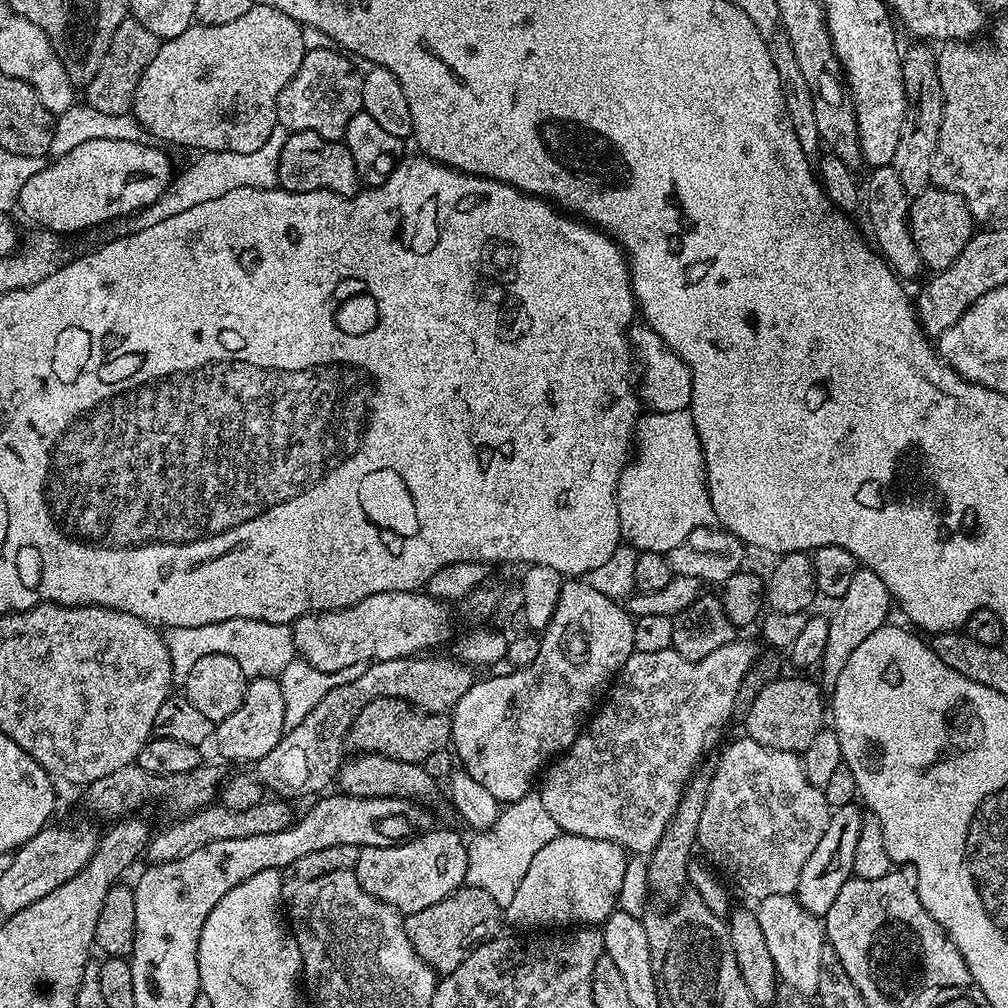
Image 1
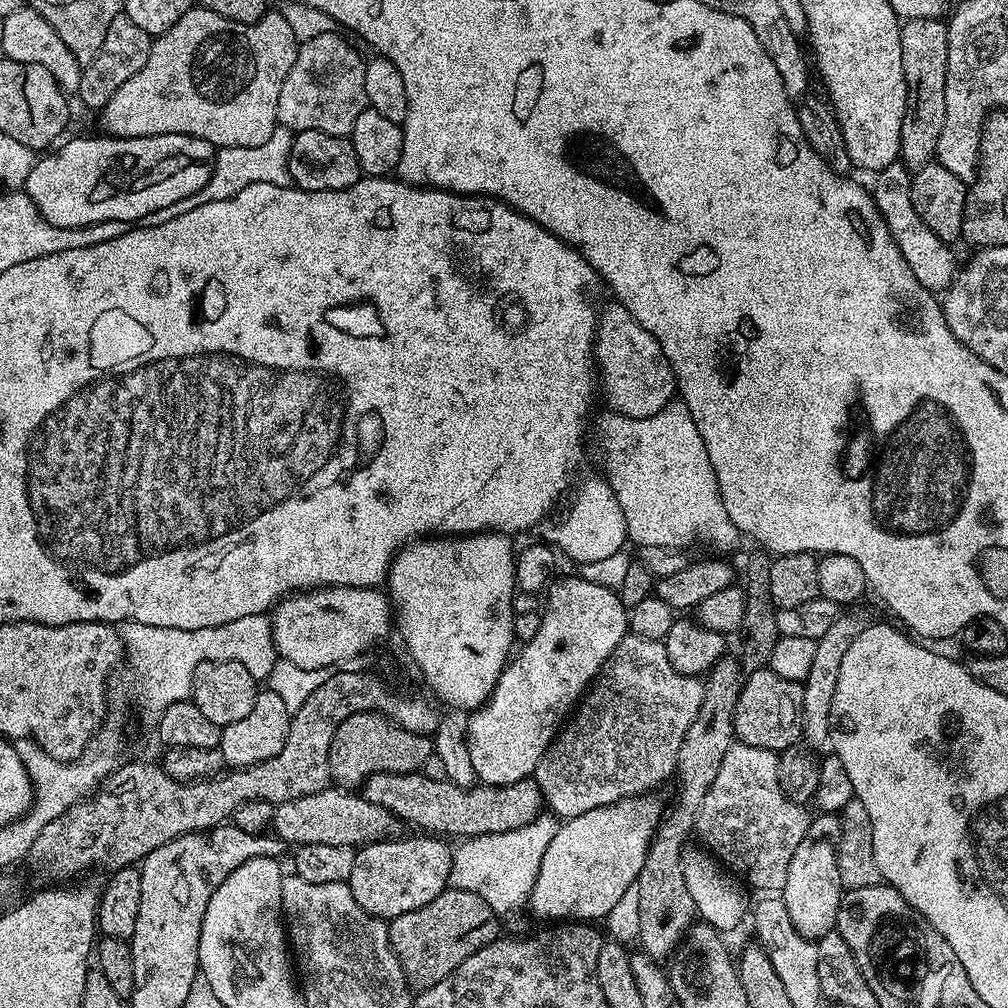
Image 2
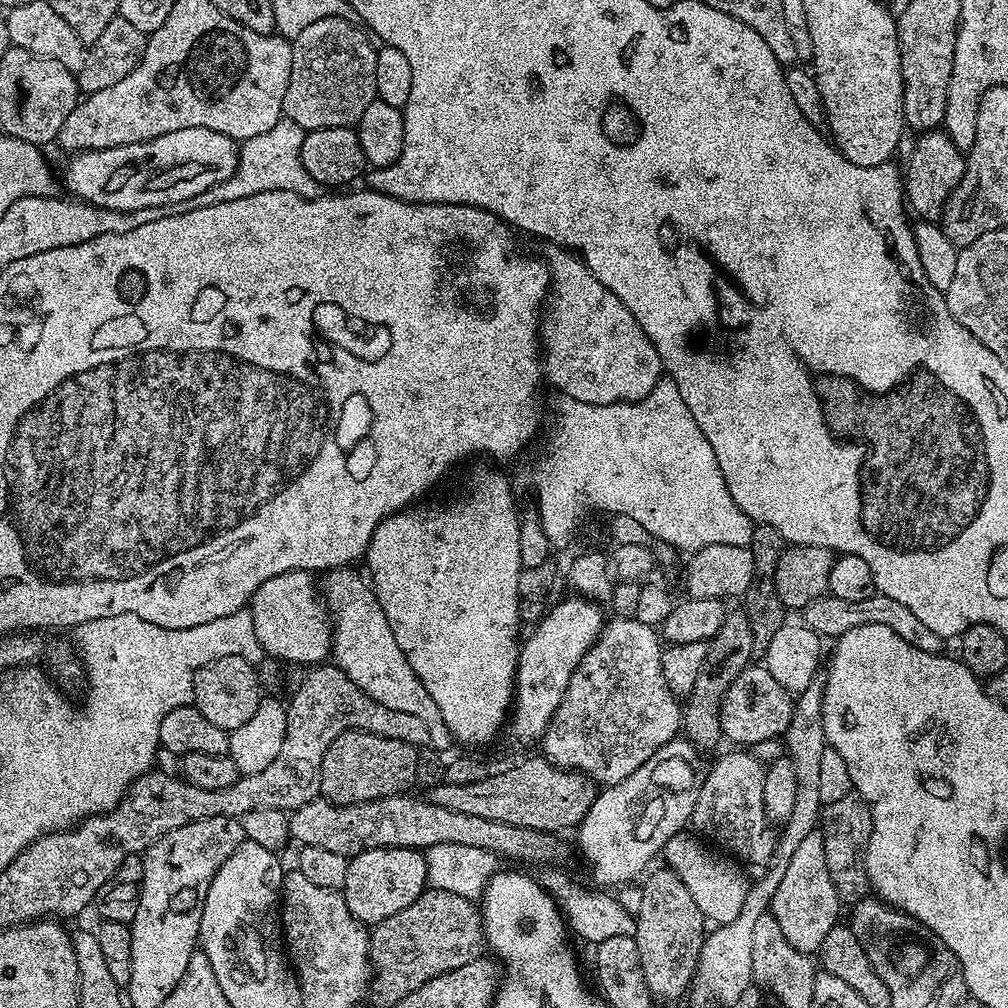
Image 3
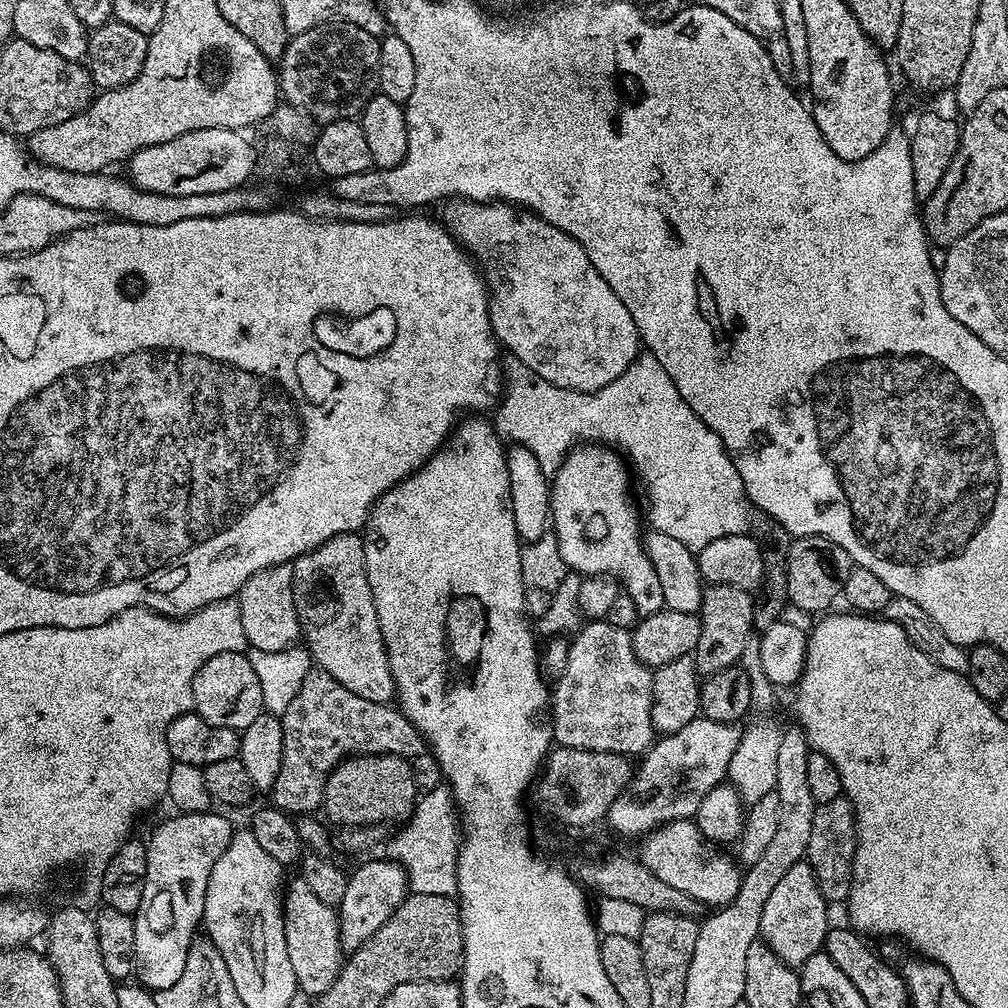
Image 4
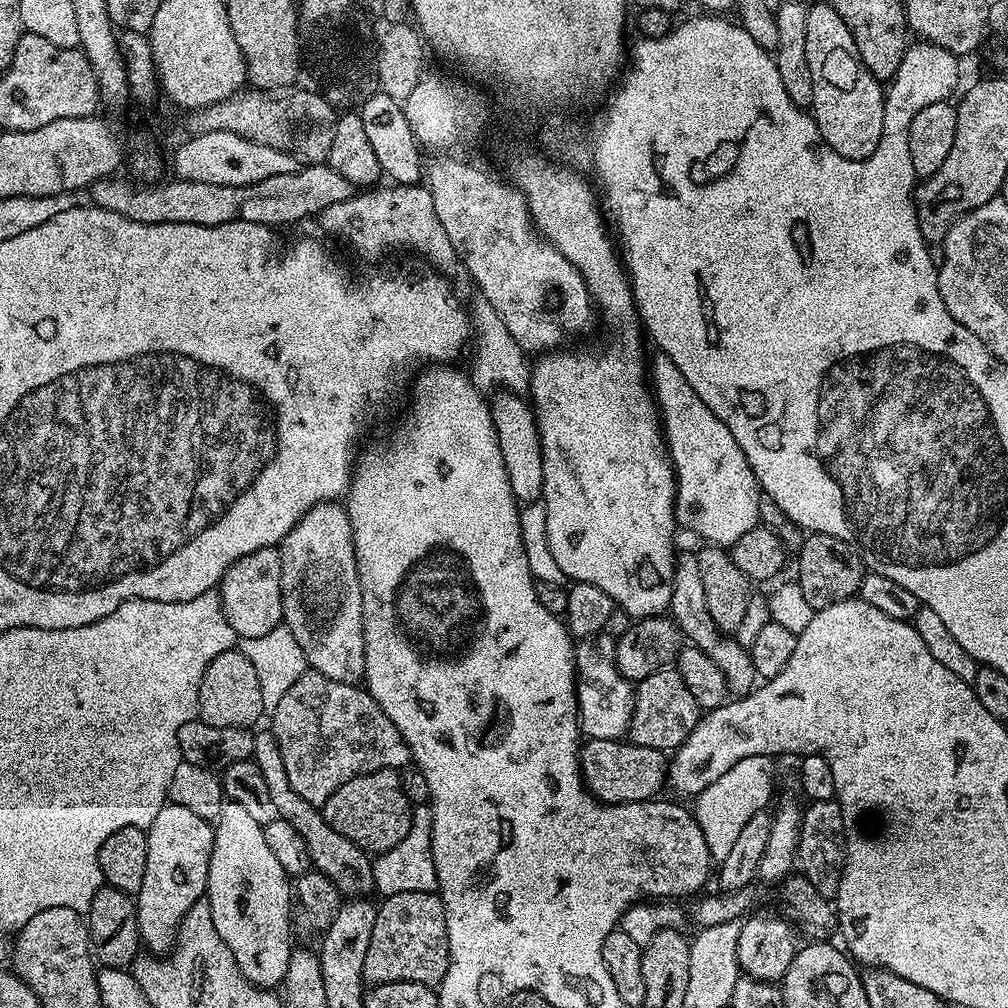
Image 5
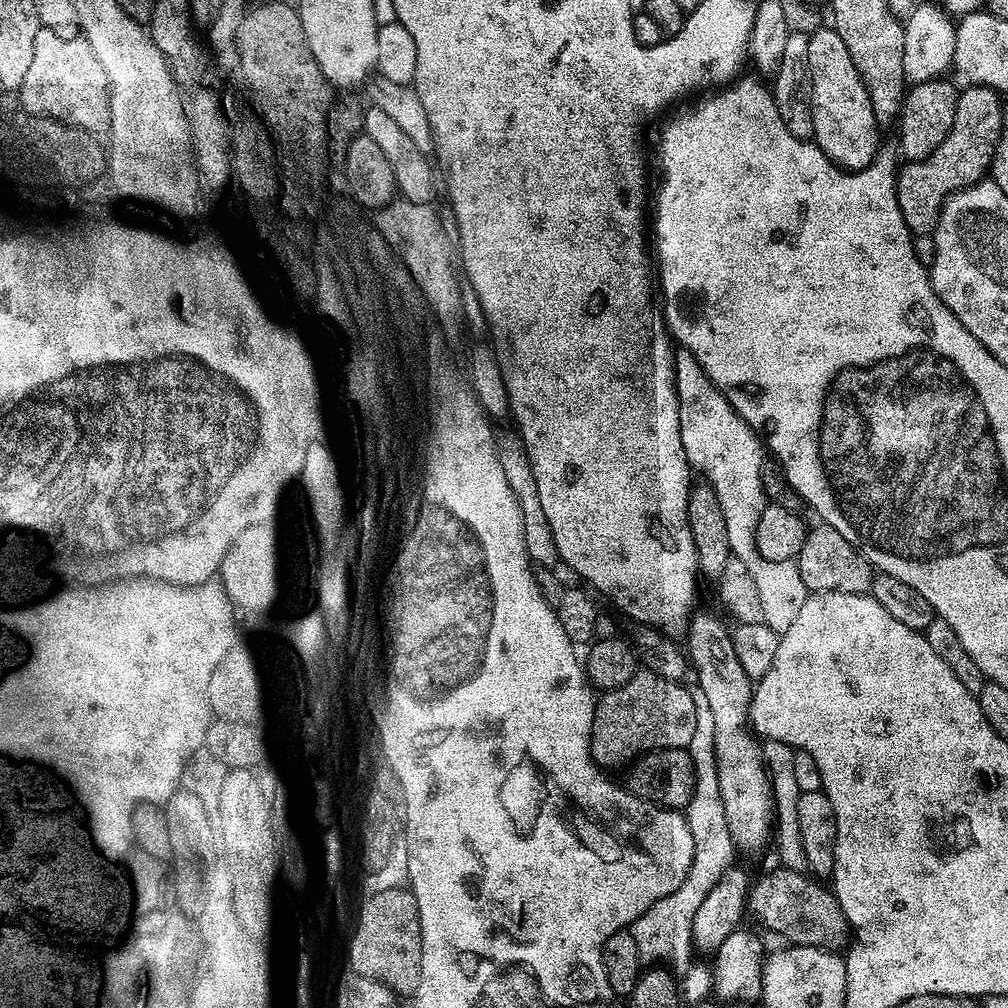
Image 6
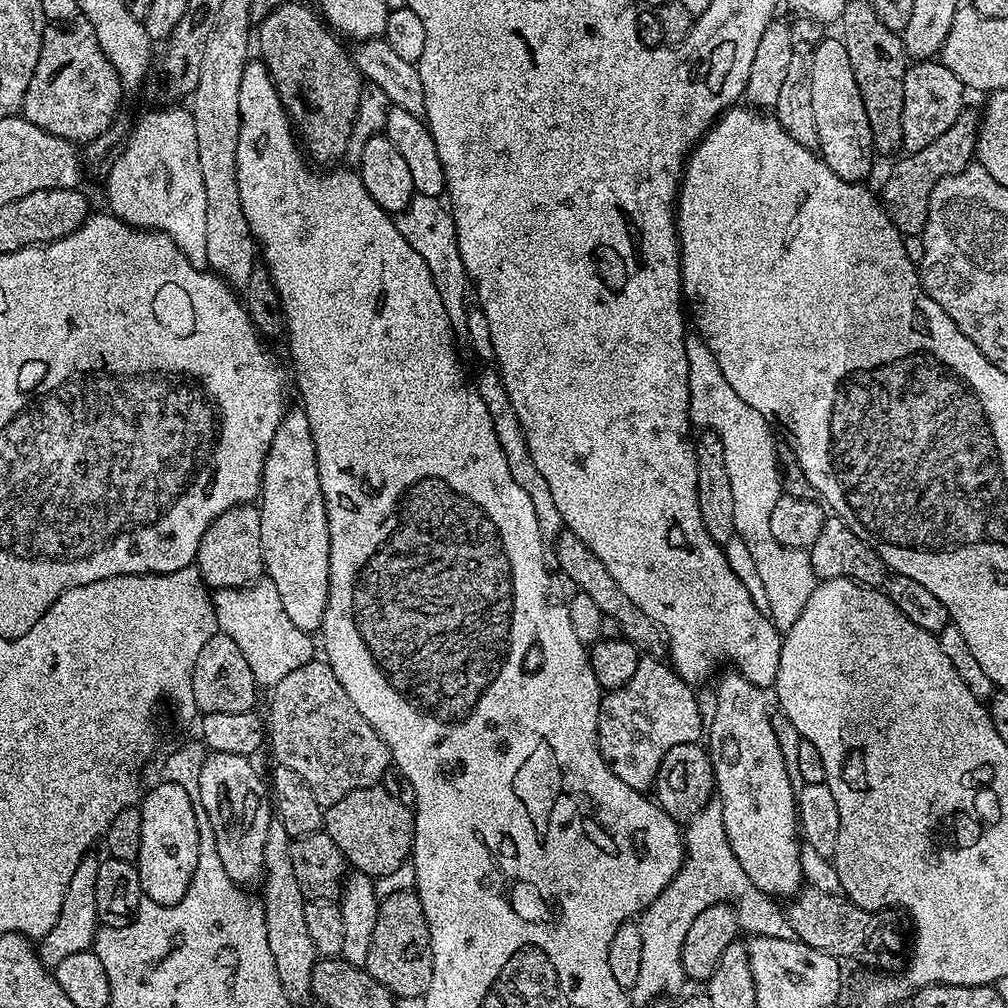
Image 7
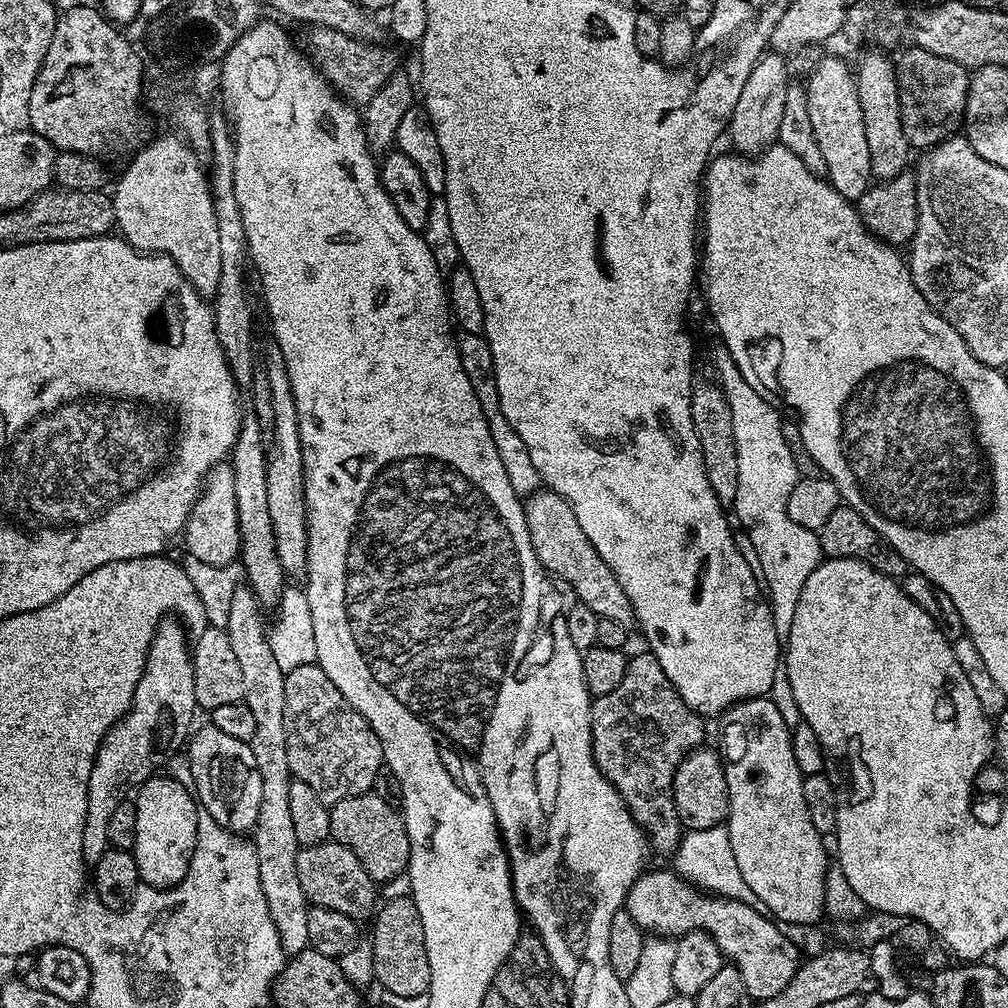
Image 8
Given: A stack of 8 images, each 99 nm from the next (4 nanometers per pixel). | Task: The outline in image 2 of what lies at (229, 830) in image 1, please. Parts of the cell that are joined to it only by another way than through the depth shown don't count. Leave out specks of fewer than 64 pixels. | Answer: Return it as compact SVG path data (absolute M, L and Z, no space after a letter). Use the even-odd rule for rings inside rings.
M329 786L320 792L275 805L272 809L270 832L285 845L299 846L326 842L330 846L356 848L375 844L377 840L389 839L395 833L392 831L396 826L398 820L391 812L382 806L376 806L362 794L339 786Z

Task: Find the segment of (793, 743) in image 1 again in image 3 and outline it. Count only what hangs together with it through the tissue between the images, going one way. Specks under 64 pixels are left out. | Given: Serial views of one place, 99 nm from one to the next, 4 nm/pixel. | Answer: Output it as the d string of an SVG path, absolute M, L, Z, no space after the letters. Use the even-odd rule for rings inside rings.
M751 664L730 684L720 712L721 735L736 746L751 747L758 742L779 739L787 730L793 716L791 693L775 681L763 664Z

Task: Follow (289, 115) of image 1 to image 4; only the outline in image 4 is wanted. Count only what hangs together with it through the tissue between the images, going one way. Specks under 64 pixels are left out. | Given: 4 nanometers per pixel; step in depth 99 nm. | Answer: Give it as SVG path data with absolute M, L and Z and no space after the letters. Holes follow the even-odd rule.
M345 22L324 23L293 35L278 61L283 99L321 125L359 117L365 104L377 95L379 57L380 40Z

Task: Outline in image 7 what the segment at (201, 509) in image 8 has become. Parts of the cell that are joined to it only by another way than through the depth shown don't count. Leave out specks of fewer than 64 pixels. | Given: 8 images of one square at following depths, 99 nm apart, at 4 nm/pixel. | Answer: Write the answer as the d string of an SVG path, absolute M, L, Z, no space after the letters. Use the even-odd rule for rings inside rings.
M251 503L237 504L236 507L226 510L202 534L202 542L196 551L194 564L200 569L201 578L209 589L215 590L224 587L242 587L261 578L264 572L262 550L259 549L259 520L260 509Z

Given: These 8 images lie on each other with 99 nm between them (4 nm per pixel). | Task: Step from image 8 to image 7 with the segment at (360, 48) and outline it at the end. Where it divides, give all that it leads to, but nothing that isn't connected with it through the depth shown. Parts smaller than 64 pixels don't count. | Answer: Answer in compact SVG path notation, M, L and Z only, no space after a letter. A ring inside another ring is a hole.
M286 2L278 6L278 10L271 12L266 19L259 21L261 52L259 55L276 85L276 93L280 95L282 106L294 121L299 139L306 145L307 155L320 163L317 165L330 166L333 165L330 163L339 156L343 157L348 151L352 124L356 121L356 111L366 84L360 75L357 61L353 57L351 60L344 53L343 46L335 40L337 37L330 31L329 25L315 11L313 12L304 4Z

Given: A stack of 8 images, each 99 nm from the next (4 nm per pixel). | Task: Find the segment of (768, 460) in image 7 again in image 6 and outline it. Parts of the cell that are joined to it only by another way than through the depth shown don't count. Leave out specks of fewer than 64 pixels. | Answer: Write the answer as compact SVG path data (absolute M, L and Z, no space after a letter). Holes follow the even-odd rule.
M677 351L674 359L676 397L686 458L699 475L701 472L708 479L707 487L716 496L718 506L722 506L722 514L726 518L726 538L730 542L733 557L743 562L745 570L758 586L763 624L782 634L794 626L810 593L806 582L802 582L799 563L791 560L770 562L762 558L756 545L758 518L762 518L766 503L760 477L766 459L765 445L758 433L732 409L727 398L710 382L700 363L689 352Z

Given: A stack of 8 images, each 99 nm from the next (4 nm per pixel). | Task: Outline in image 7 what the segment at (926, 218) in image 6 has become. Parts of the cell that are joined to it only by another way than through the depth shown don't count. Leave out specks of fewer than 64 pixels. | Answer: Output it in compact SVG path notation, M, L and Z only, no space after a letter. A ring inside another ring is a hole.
M971 110L960 112L954 126L950 126L950 130L942 134L942 138L930 142L926 150L909 152L899 157L901 160L893 166L892 173L889 174L888 181L884 184L882 203L886 214L892 219L901 236L923 237L928 217L928 199L932 188L943 176L960 172L973 163L976 155L976 138L981 123L981 117L977 113L975 116Z

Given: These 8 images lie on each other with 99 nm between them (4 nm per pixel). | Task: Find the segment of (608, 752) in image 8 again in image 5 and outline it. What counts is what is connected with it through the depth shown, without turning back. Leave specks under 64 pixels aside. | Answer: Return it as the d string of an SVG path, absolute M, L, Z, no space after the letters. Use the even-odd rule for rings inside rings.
M675 667L659 668L635 685L636 701L632 707L632 717L626 736L638 746L650 746L661 750L675 750L694 730L699 722L702 709L696 704L694 696L686 688L682 674Z

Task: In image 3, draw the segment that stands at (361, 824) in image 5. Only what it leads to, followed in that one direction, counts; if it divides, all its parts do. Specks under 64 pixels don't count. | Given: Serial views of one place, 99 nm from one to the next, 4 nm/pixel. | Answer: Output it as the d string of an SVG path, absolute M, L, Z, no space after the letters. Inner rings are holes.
M343 732L330 742L326 750L326 758L322 758L322 774L320 775L320 796L331 804L350 806L371 800L381 800L391 796L399 796L409 791L408 787L416 784L418 774L418 758L421 749L410 746L410 742L398 742L398 738L382 738L369 732Z

